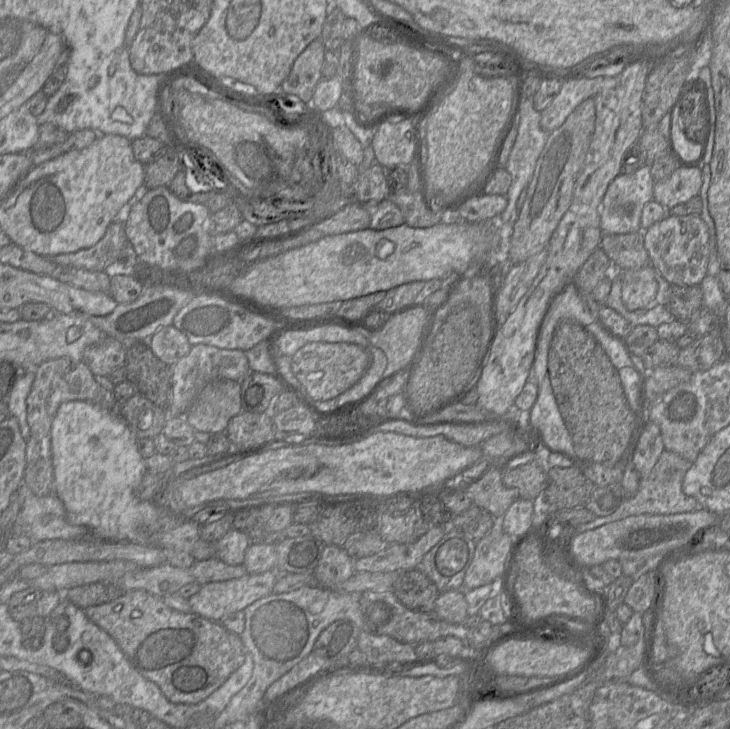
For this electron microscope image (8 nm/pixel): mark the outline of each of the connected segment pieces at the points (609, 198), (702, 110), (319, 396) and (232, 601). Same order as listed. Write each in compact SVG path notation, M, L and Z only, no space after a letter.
M644 165L631 174L618 175L608 186L600 206L600 227L603 234L626 234L641 230L641 214L646 203L653 200L655 180L651 175L651 165Z
M702 81L692 82L691 90L681 101L681 118L685 135L692 142L704 145L709 137L709 110L706 85Z
M310 342L292 356L291 369L313 401L332 399L355 384L371 363L370 353L363 347L347 342Z
M275 569L259 574L248 573L236 579L207 583L202 585L201 589L188 599L191 612L211 621L221 622L228 615L243 611L258 599L272 594L278 579L280 579L280 572Z

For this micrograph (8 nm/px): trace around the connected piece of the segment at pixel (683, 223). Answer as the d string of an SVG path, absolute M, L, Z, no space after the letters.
M667 215L644 230L644 246L651 265L672 285L699 286L707 275L709 262L709 230L700 215Z

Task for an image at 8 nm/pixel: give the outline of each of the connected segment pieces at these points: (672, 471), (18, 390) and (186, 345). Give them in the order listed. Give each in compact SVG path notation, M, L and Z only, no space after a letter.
M664 450L657 463L648 476L642 476L637 493L631 498L625 498L615 512L608 516L596 517L593 521L576 527L576 534L595 529L604 524L625 519L640 514L677 514L703 509L699 502L682 491L682 483L686 472L691 468L693 462L678 454Z
M25 371L20 374L10 391L7 405L11 415L18 420L21 435L27 441L30 437L30 428L27 422L27 397L35 379L35 372Z
M173 325L161 327L148 340L152 352L168 365L174 365L192 347L187 336Z

